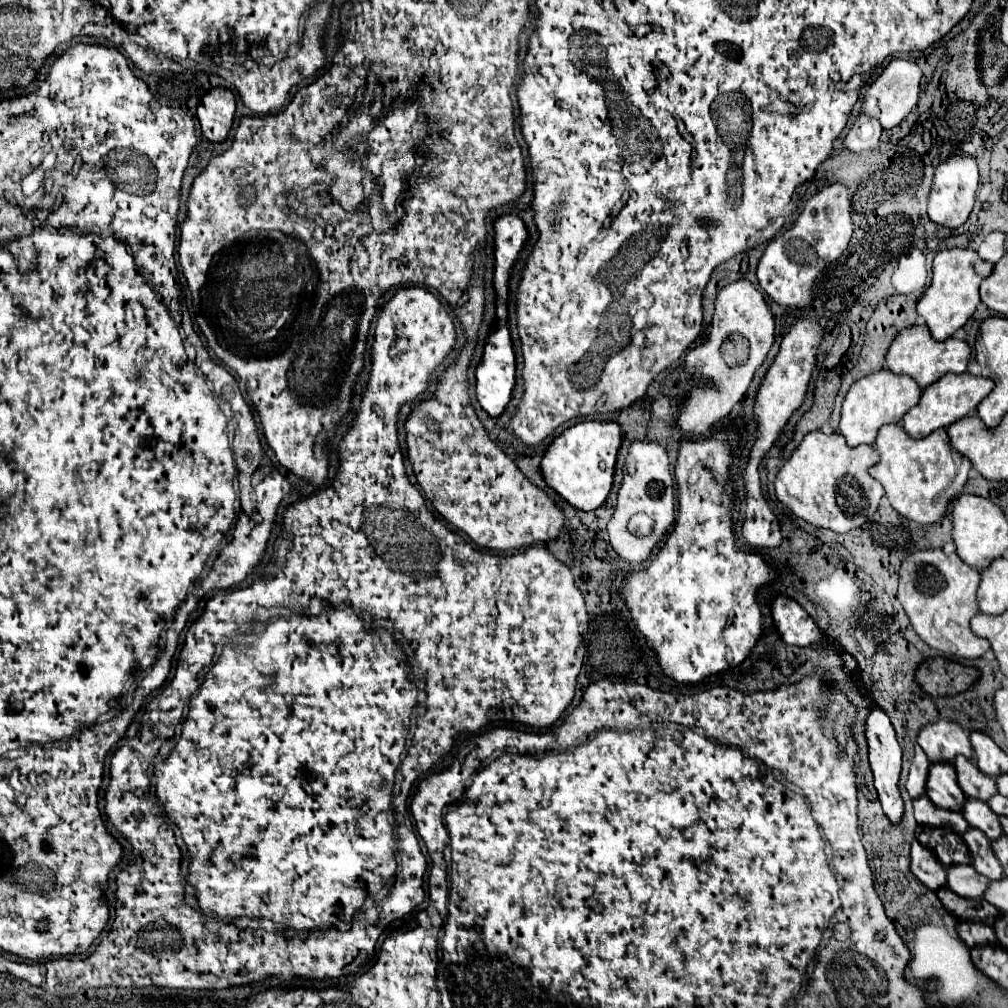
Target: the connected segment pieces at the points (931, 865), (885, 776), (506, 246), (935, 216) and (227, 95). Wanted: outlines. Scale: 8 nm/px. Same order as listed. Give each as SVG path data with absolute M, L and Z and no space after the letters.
M918 841L912 843L910 869L932 891L936 891L936 889L946 885L944 865L938 861L938 857L934 857L934 853L930 849L926 849L926 845L922 845Z
M872 705L872 711L866 717L866 739L868 739L868 759L870 759L870 767L872 767L872 773L874 773L874 787L878 791L882 809L890 817L890 821L898 823L902 819L902 811L904 811L904 803L902 803L902 797L900 797L900 791L898 791L902 749L896 741L894 727L892 727L888 715L878 705Z
M502 215L494 221L494 278L496 301L507 300L510 296L510 269L528 239L528 231L516 215Z
M954 155L954 157L948 157L946 161L942 161L936 167L932 191L930 191L930 197L928 197L928 217L930 217L930 221L936 223L936 225L942 225L942 227L948 227L948 229L962 227L972 213L976 189L978 189L976 159Z
M222 87L210 89L202 97L202 103L198 105L198 113L196 113L202 133L212 143L224 143L228 137L228 131L232 129L234 111L236 111L236 101L232 91Z

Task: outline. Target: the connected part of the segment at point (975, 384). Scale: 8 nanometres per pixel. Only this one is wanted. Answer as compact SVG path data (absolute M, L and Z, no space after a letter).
M946 373L942 379L938 379L934 385L926 387L922 391L920 403L916 407L912 407L904 419L902 419L902 427L906 429L906 433L914 439L922 439L926 435L930 435L932 431L940 429L940 427L948 427L952 423L956 423L958 419L970 415L978 403L994 389L994 381L986 379L986 377L974 377L970 373Z

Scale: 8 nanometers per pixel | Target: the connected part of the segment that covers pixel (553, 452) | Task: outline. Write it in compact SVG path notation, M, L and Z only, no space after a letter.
M598 421L578 423L574 427L568 427L562 435L558 435L550 443L540 461L540 473L548 487L552 487L574 509L594 511L606 501L612 489L614 465L620 443L622 431L616 423L598 423Z

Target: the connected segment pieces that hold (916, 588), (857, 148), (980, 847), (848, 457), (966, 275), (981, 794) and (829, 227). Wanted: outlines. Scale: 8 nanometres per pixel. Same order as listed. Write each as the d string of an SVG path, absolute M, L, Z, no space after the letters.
M942 549L914 551L900 567L898 601L926 645L960 659L978 659L990 649L990 643L970 629L970 619L980 611L976 599L978 583L980 571L962 563L956 553L946 555Z
M860 115L854 123L854 127L850 129L850 133L846 135L846 141L844 145L854 151L854 153L860 153L860 151L868 151L868 149L874 149L880 141L880 121L874 119L874 117L866 117L866 115Z
M968 827L968 831L962 835L962 839L968 845L968 851L970 851L970 857L972 857L972 867L978 873L982 873L984 877L988 877L992 881L1004 875L1000 861L992 853L990 839L980 829Z
M812 431L780 469L774 483L776 497L800 519L836 533L848 533L874 515L884 495L884 487L868 473L876 463L878 451L872 445L848 447L846 439L838 433L826 435L822 431Z
M972 249L940 251L934 257L932 285L926 289L924 297L918 301L918 313L924 319L924 323L930 327L930 333L936 341L944 341L944 339L952 337L974 315L974 311L980 303L978 287L980 287L982 279L992 273L992 269L994 269L994 265L988 261L982 261L978 257L978 253Z
M958 757L958 761L954 761L954 769L958 775L958 785L968 797L988 801L994 793L998 793L996 779L980 773L974 761L966 761L966 757Z
M842 183L828 185L812 195L812 199L804 205L804 211L788 231L770 241L756 273L760 287L772 301L786 309L812 309L818 277L828 263L836 261L846 251L850 237L852 219L848 189Z

